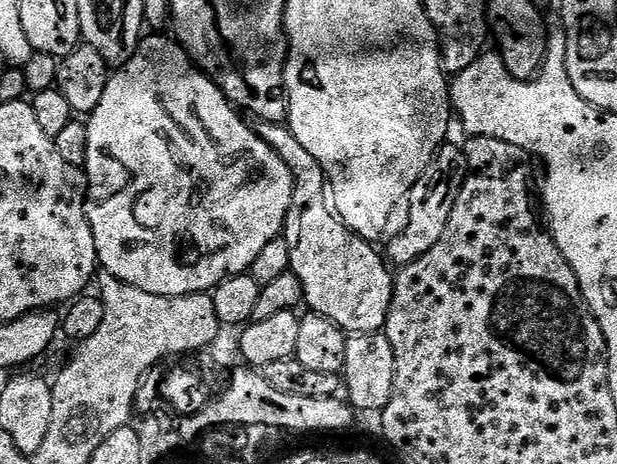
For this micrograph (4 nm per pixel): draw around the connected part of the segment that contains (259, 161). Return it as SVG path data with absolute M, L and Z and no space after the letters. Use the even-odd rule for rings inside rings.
M166 34L143 35L134 57L122 68L111 75L104 90L104 98L100 98L100 106L89 113L85 121L88 130L88 154L84 165L84 175L88 181L89 200L86 205L86 217L92 226L92 238L96 242L99 265L109 275L126 284L136 286L148 294L161 296L191 296L197 292L209 293L220 282L230 276L249 273L252 262L256 262L260 250L268 246L268 242L279 239L286 226L286 215L292 206L294 179L292 170L280 162L280 156L260 138L256 138L253 127L241 120L239 109L227 100L218 85L187 56L182 45ZM106 160L114 167L114 176L118 184L106 184Z

